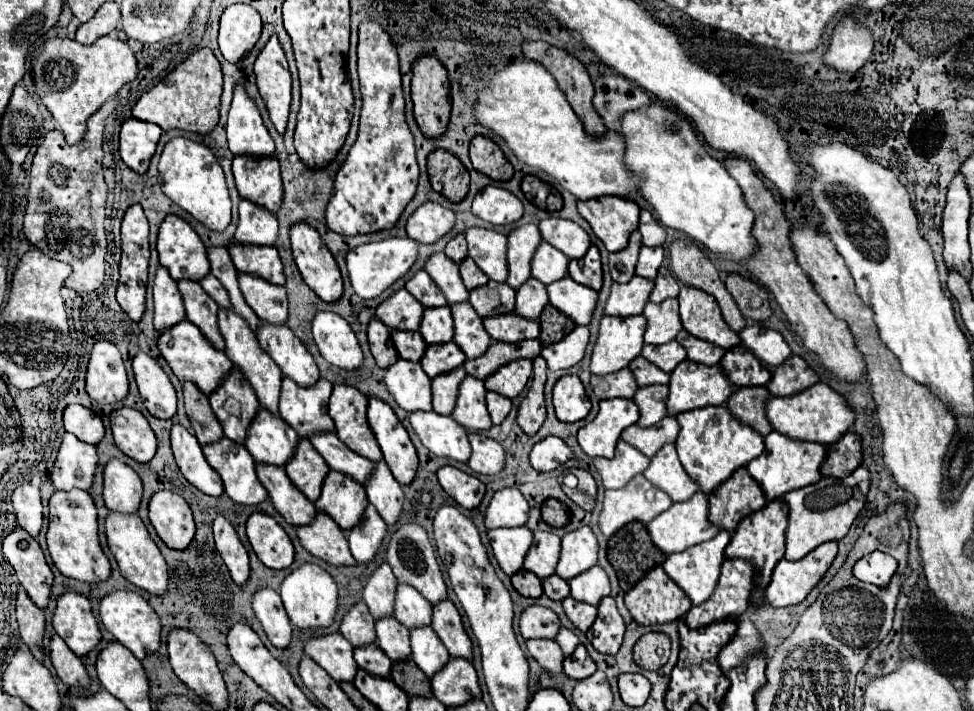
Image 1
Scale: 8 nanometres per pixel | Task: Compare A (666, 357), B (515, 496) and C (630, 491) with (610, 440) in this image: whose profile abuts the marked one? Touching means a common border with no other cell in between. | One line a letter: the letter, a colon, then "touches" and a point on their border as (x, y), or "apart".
A: apart
B: apart
C: apart

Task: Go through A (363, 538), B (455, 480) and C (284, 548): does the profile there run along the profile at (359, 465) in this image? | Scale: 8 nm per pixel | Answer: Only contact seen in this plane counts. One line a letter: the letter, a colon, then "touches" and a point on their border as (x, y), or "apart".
A: apart
B: apart
C: apart

